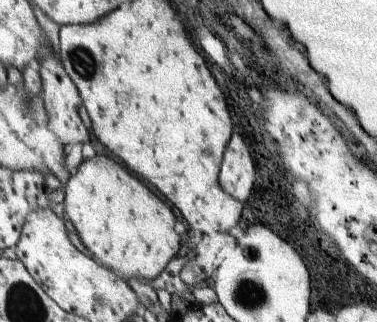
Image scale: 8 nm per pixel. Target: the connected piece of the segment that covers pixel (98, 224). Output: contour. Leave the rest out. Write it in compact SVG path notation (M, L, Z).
M95 155L95 157L92 157L90 160L84 160L79 166L79 169L72 173L69 181L65 184L63 191L66 193L66 197L64 199L65 216L70 219L72 225L76 228L78 236L80 236L80 241L82 241L84 246L86 246L86 249L90 251L90 255L92 255L94 260L100 261L100 263L110 268L112 272L120 273L125 282L132 279L138 279L140 282L149 283L151 280L158 277L166 267L168 267L168 263L170 263L170 261L176 257L178 251L180 251L181 238L174 230L177 219L172 209L170 209L170 207L168 207L168 205L166 205L166 203L164 203L156 193L152 193L152 191L150 191L150 189L148 189L148 187L146 187L146 185L144 185L136 175L128 172L127 169L124 169L124 167L119 165L114 161L114 159L105 157L104 155Z

